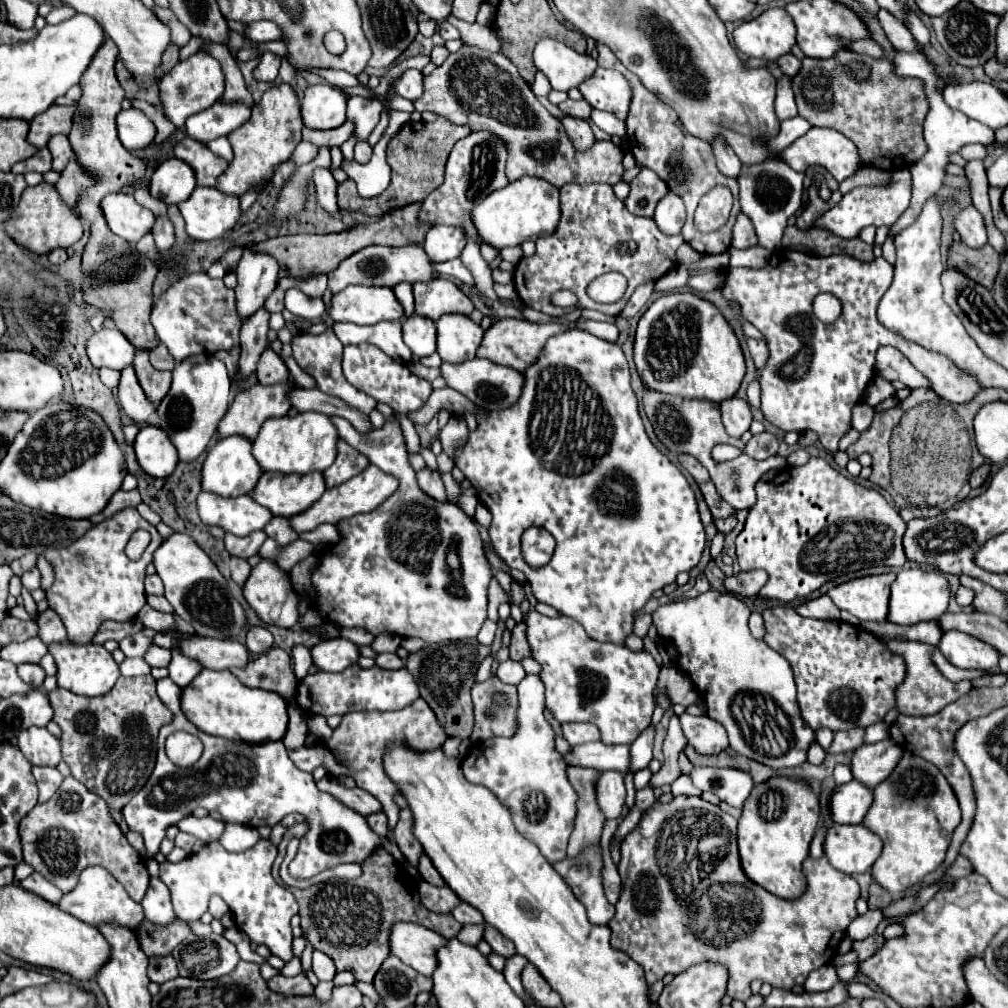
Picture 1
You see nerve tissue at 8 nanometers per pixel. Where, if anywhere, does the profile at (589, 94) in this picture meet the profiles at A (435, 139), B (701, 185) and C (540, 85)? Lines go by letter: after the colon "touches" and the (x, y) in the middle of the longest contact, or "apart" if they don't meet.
A: apart
B: touches (626, 81)
C: apart

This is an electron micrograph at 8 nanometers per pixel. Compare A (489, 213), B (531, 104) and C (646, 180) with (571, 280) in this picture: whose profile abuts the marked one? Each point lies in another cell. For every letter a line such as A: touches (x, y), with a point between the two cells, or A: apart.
A: touches (559, 219)
B: touches (587, 183)
C: touches (635, 213)

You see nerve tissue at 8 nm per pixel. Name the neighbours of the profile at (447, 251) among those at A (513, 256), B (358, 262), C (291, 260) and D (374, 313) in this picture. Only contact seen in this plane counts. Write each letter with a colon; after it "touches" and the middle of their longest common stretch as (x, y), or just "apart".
A: apart
B: touches (426, 253)
C: touches (425, 235)
D: apart

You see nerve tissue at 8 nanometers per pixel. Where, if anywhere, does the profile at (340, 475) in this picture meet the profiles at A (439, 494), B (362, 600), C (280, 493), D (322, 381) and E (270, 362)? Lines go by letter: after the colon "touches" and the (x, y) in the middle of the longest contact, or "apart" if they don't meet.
A: apart
B: touches (355, 449)
C: touches (325, 479)
D: apart
E: apart

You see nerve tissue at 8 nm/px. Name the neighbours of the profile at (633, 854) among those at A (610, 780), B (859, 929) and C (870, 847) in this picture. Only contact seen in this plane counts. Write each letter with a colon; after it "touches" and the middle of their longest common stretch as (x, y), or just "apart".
A: apart
B: touches (848, 924)
C: touches (835, 867)

